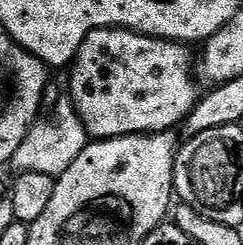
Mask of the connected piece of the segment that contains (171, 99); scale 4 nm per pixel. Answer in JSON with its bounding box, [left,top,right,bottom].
[69,28,201,140]

